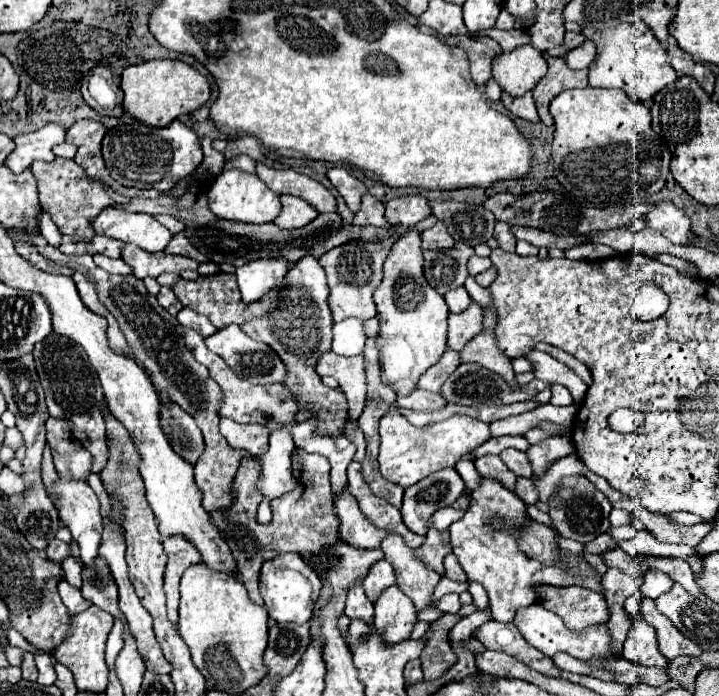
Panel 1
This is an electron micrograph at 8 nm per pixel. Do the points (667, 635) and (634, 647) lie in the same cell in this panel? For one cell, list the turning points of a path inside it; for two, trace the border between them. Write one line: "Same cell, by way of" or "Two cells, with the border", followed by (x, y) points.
Two cells, with the border (641, 616), (656, 630), (658, 649), (660, 650), (660, 653), (664, 655), (666, 659), (668, 659), (669, 662)

